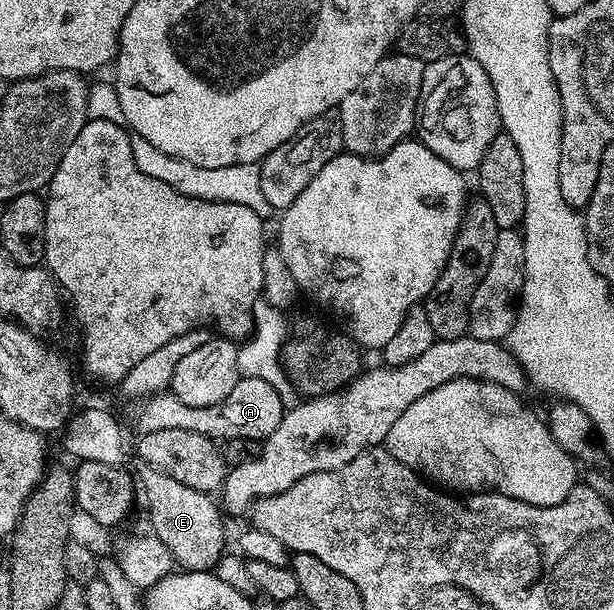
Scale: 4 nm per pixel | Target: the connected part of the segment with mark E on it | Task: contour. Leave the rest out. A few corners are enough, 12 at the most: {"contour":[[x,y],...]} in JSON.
{"contour":[[145,467],[151,533],[190,573],[225,549],[214,498]]}

